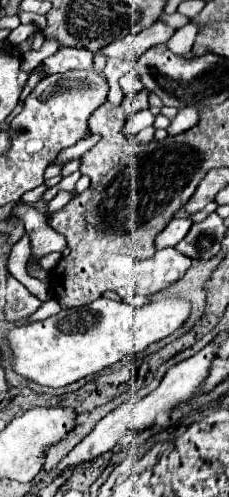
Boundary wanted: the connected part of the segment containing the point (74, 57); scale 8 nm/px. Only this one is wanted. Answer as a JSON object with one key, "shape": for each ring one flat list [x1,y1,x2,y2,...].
{"shape":[[60,48,56,54,52,54,50,58,46,58,40,68,30,72,30,78,20,95,20,102,24,102,26,97,34,90,34,86,50,76,50,74,58,74,58,72,70,72,70,70,88,70,92,68,92,58,94,54,90,50,84,48]]}

